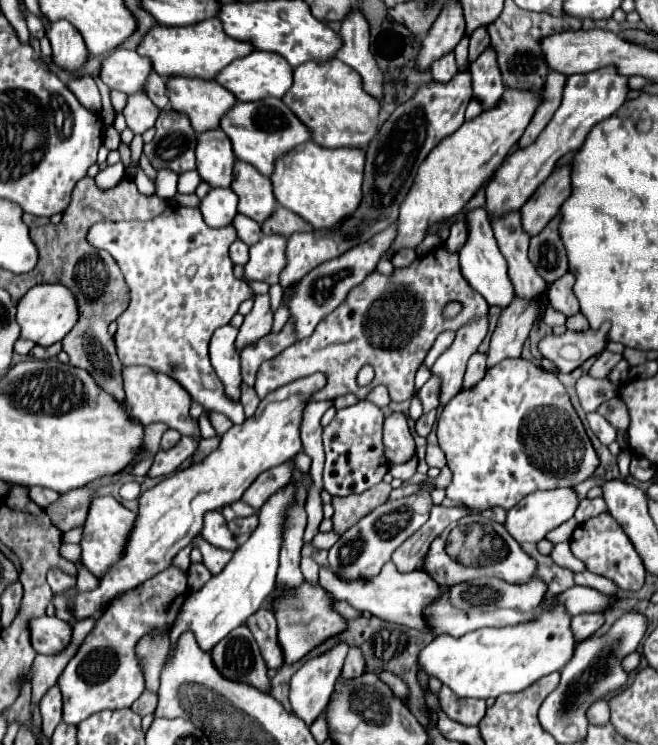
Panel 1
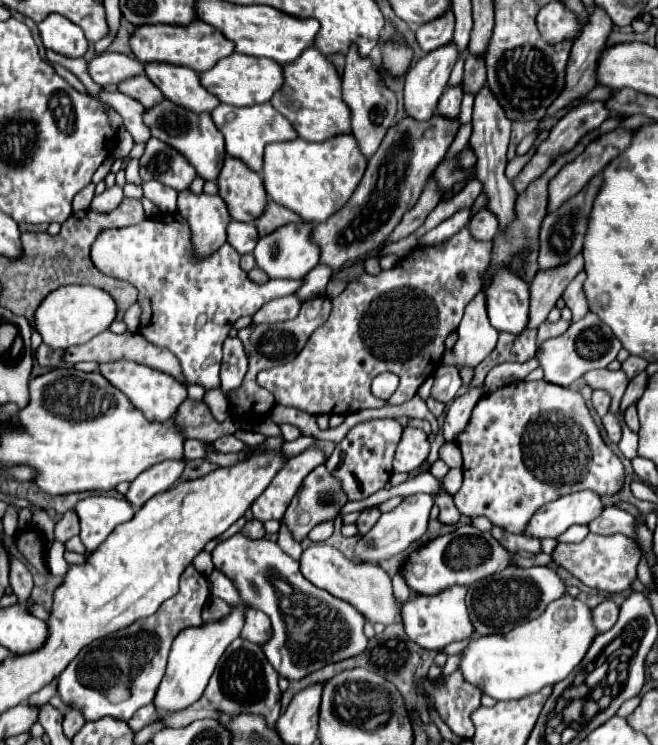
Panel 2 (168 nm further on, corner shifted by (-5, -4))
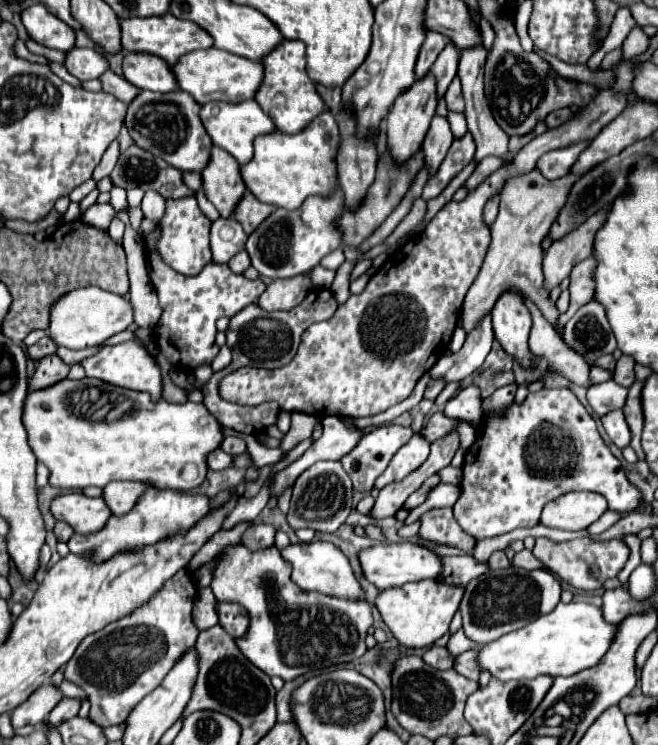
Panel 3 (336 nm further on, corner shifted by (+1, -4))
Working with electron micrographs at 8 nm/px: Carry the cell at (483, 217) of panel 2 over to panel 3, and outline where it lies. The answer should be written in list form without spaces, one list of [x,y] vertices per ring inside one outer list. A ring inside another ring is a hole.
[[[492,197],[492,199],[486,203],[486,207],[484,207],[482,217],[484,217],[484,221],[488,223],[488,227],[494,223],[494,219],[496,219],[496,215],[498,215],[498,203],[500,203],[500,199],[498,199],[498,197]]]

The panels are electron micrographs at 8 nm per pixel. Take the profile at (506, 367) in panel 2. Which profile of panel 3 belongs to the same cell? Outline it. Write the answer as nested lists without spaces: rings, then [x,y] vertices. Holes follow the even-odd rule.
[[[588,257],[588,259],[584,259],[584,261],[580,261],[580,263],[572,269],[572,273],[570,273],[570,287],[568,287],[568,291],[570,291],[570,307],[568,307],[568,311],[566,311],[564,315],[560,315],[558,319],[558,325],[560,327],[564,327],[566,321],[568,321],[582,305],[586,305],[588,301],[592,301],[592,297],[594,297],[592,269],[594,269],[594,265],[596,265],[594,257]]]

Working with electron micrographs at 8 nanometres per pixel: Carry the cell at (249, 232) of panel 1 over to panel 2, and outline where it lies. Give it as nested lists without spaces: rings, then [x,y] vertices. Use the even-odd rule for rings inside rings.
[[[230,221],[228,229],[228,243],[232,245],[232,249],[236,249],[240,255],[244,253],[252,253],[256,243],[258,243],[258,231],[252,223],[240,223],[240,221]]]

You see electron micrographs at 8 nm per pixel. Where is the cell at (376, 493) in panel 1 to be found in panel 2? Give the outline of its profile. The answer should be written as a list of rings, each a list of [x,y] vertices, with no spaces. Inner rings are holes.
[[[370,507],[370,509],[364,509],[362,513],[360,513],[360,517],[358,517],[358,521],[356,521],[356,525],[358,525],[358,531],[360,531],[360,535],[366,535],[370,529],[372,529],[372,525],[376,523],[376,519],[380,517],[380,511],[376,509],[376,507]]]

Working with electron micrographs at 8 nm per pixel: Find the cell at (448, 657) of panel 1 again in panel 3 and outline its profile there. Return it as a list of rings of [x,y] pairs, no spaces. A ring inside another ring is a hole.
[[[580,601],[558,603],[552,613],[546,613],[530,625],[480,647],[476,661],[480,671],[488,671],[494,679],[502,683],[536,679],[540,675],[568,677],[596,665],[600,657],[608,651],[614,631],[616,627],[602,619],[600,607]]]

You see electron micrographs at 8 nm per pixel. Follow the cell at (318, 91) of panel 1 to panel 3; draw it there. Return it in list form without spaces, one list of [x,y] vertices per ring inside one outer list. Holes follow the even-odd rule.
[[[302,41],[282,43],[270,55],[266,55],[262,59],[262,63],[264,63],[264,81],[256,95],[256,101],[266,111],[266,115],[270,115],[270,119],[274,121],[278,131],[282,131],[286,135],[296,135],[302,129],[306,129],[306,125],[310,125],[312,119],[330,111],[328,105],[324,103],[324,99],[320,97],[320,93],[316,91],[316,85],[312,83],[312,79],[308,79],[308,75],[306,75],[306,45]],[[276,93],[286,95],[286,101],[282,107],[276,107],[272,103]]]

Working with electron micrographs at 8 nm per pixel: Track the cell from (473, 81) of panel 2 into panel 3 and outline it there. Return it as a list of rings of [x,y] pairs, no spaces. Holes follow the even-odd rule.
[[[454,77],[454,81],[450,83],[448,91],[446,91],[446,105],[448,111],[464,111],[464,99],[462,99],[462,87],[460,87],[460,79]]]

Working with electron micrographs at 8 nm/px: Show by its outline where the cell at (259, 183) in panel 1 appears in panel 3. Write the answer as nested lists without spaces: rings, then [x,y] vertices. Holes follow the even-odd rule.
[[[212,147],[210,163],[202,171],[202,187],[220,217],[232,217],[238,199],[248,191],[242,185],[240,163],[220,147]]]

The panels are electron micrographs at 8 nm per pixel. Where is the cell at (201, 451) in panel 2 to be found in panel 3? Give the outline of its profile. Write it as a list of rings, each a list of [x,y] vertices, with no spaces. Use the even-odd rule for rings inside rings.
[[[220,449],[212,451],[206,461],[208,461],[208,467],[210,467],[210,469],[216,469],[216,471],[226,469],[226,467],[232,467],[232,455],[226,455],[226,453],[220,451]]]

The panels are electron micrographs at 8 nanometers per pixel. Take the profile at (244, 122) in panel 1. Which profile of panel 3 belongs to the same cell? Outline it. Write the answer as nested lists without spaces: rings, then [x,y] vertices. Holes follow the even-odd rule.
[[[254,99],[242,101],[242,103],[210,101],[210,103],[202,105],[200,117],[202,117],[202,123],[204,123],[208,135],[212,137],[212,143],[220,149],[226,149],[240,165],[246,165],[252,159],[252,141],[258,135],[268,135],[268,133],[276,131],[270,117],[262,111],[262,107],[258,107],[258,103]]]

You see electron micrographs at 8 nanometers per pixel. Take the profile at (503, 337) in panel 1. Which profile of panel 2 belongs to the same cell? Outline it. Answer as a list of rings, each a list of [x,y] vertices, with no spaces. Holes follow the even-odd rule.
[[[582,253],[572,257],[568,263],[540,271],[536,279],[530,283],[530,323],[528,329],[536,329],[542,321],[546,321],[550,309],[556,305],[568,283],[584,269]]]

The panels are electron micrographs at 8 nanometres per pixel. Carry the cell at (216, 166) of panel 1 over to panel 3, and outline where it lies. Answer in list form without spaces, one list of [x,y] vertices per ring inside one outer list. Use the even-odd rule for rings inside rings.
[[[144,89],[128,107],[126,127],[138,147],[144,147],[156,157],[162,157],[166,163],[178,167],[180,171],[200,173],[208,165],[212,149],[212,139],[210,135],[206,135],[206,129],[202,127],[198,115],[200,109],[202,105],[196,103],[186,91],[154,93]]]

